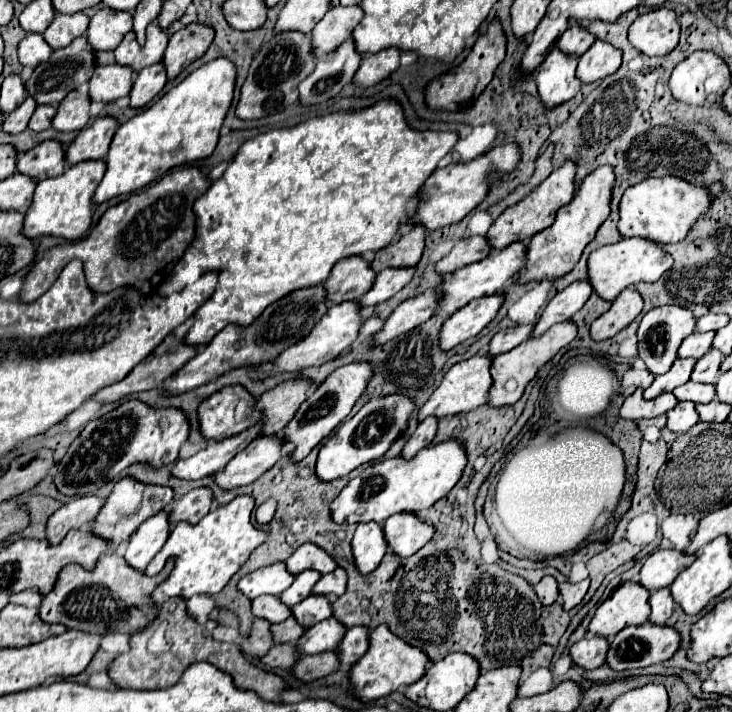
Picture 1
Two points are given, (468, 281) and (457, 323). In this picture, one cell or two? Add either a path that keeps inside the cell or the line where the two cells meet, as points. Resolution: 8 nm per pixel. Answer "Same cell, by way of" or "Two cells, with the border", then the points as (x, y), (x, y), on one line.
Two cells, with the border (445, 317), (455, 314), (460, 308), (467, 306), (471, 301), (475, 301), (475, 299), (488, 297), (492, 294), (497, 294), (501, 292)

